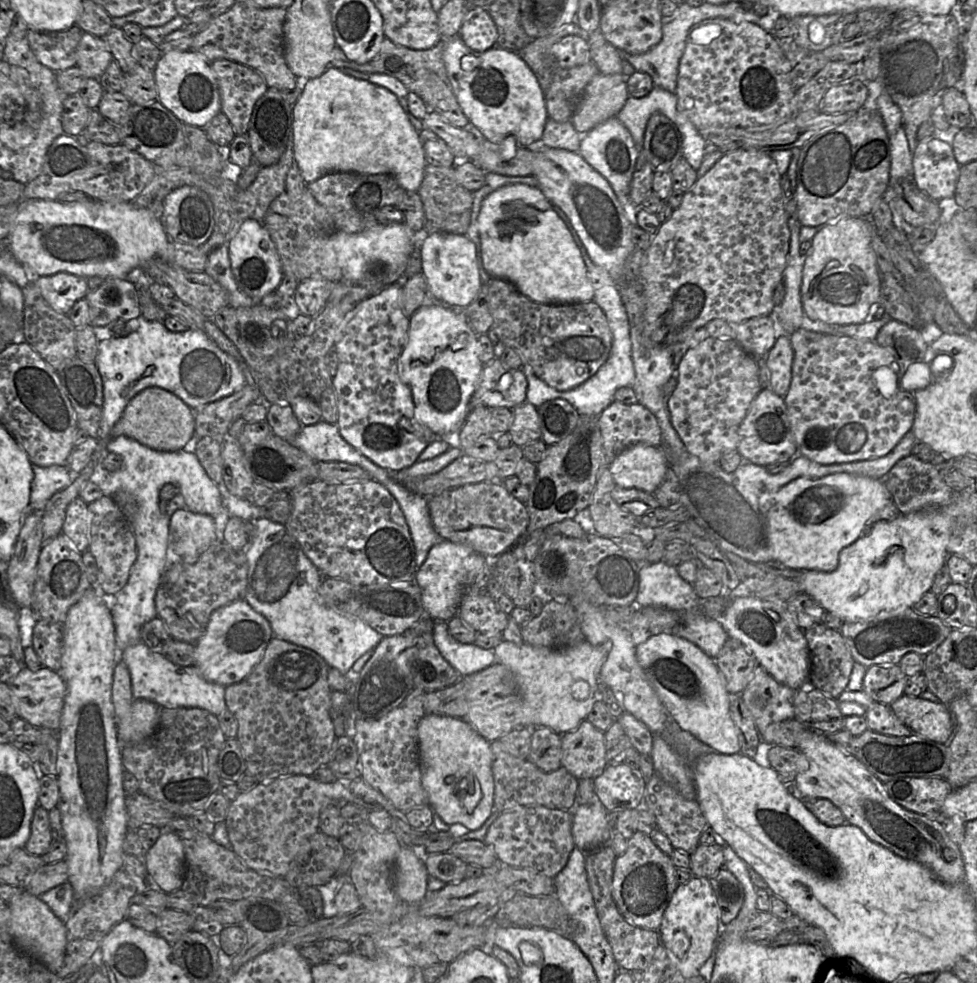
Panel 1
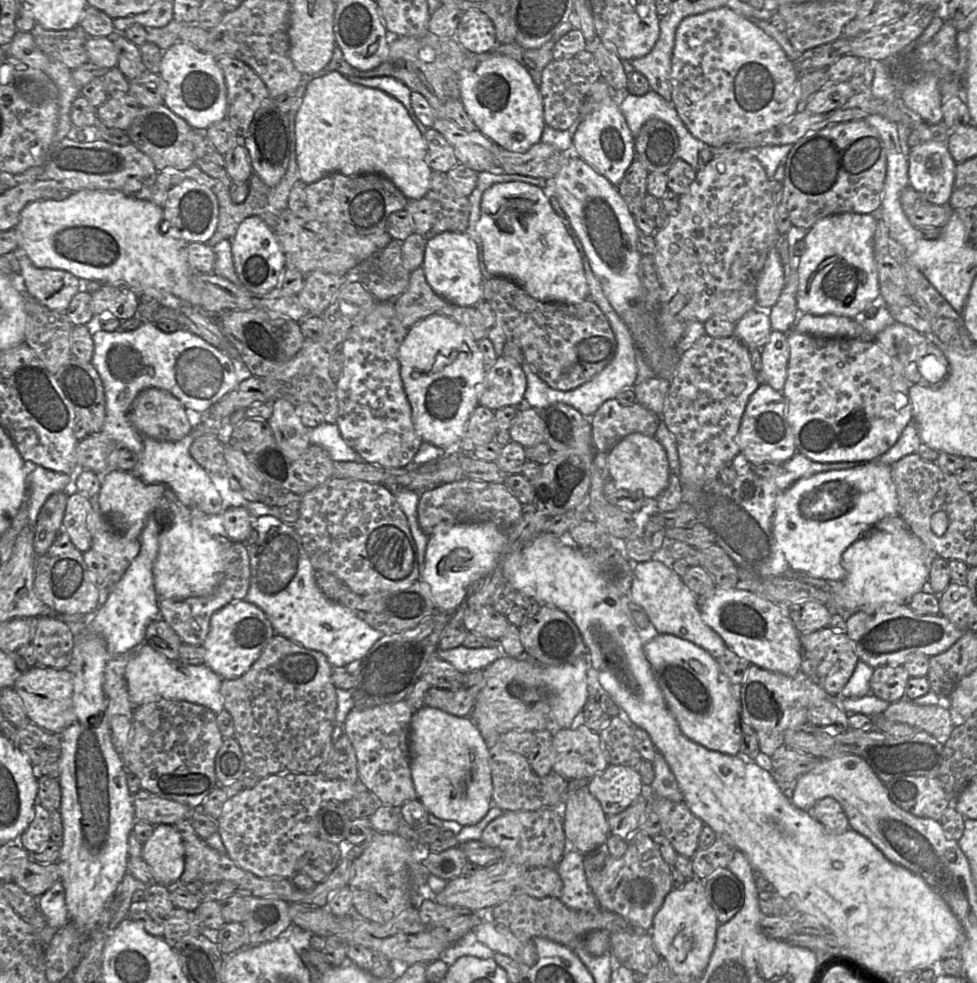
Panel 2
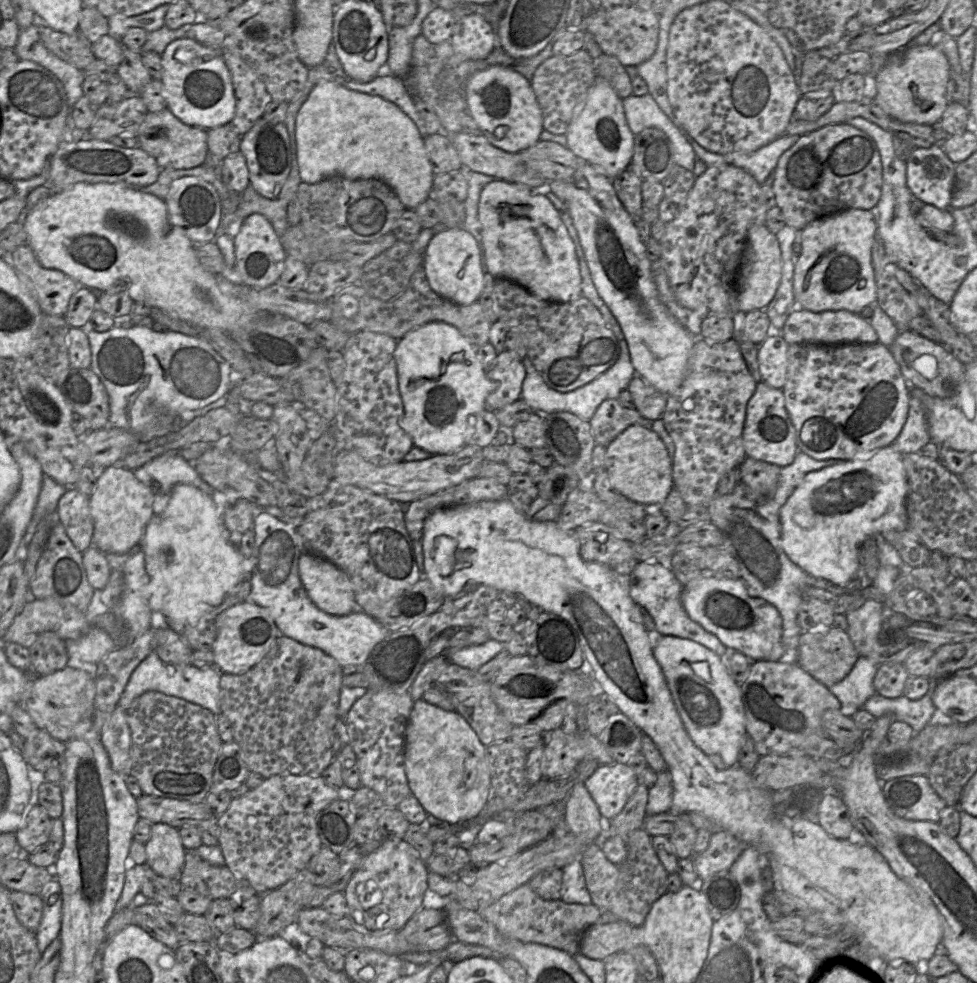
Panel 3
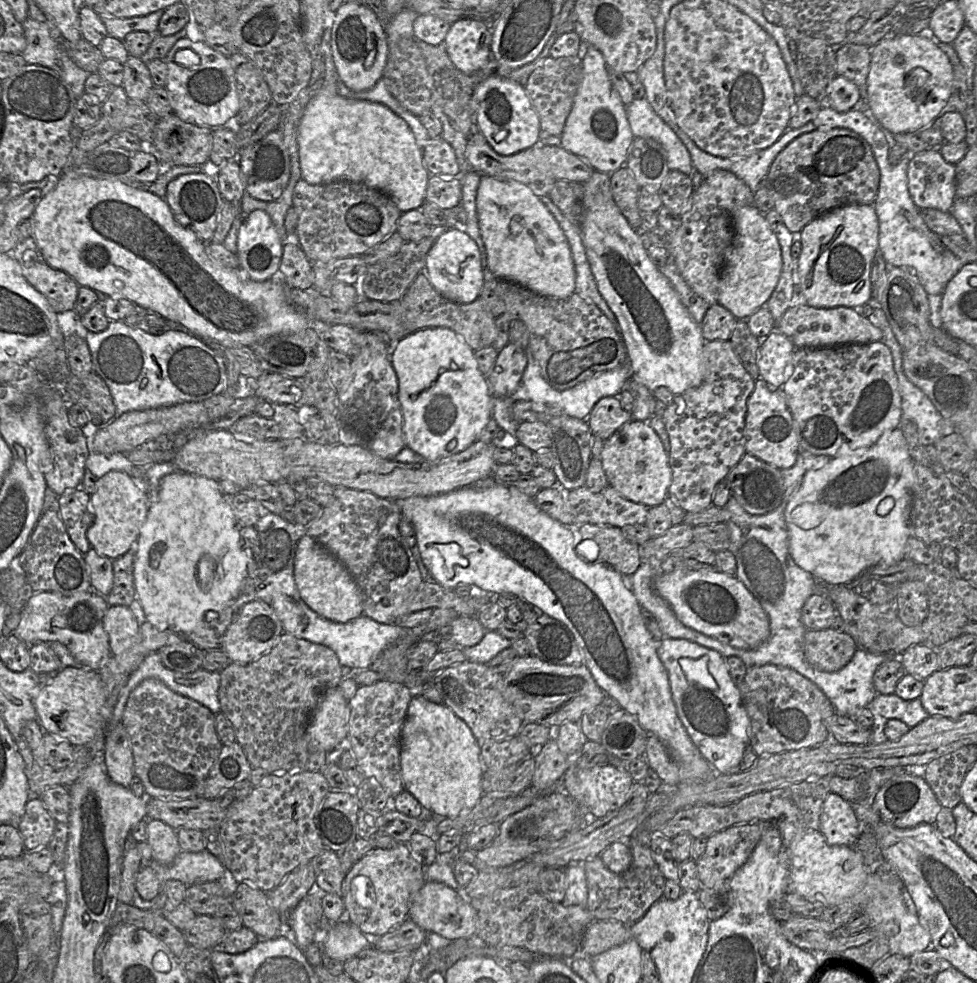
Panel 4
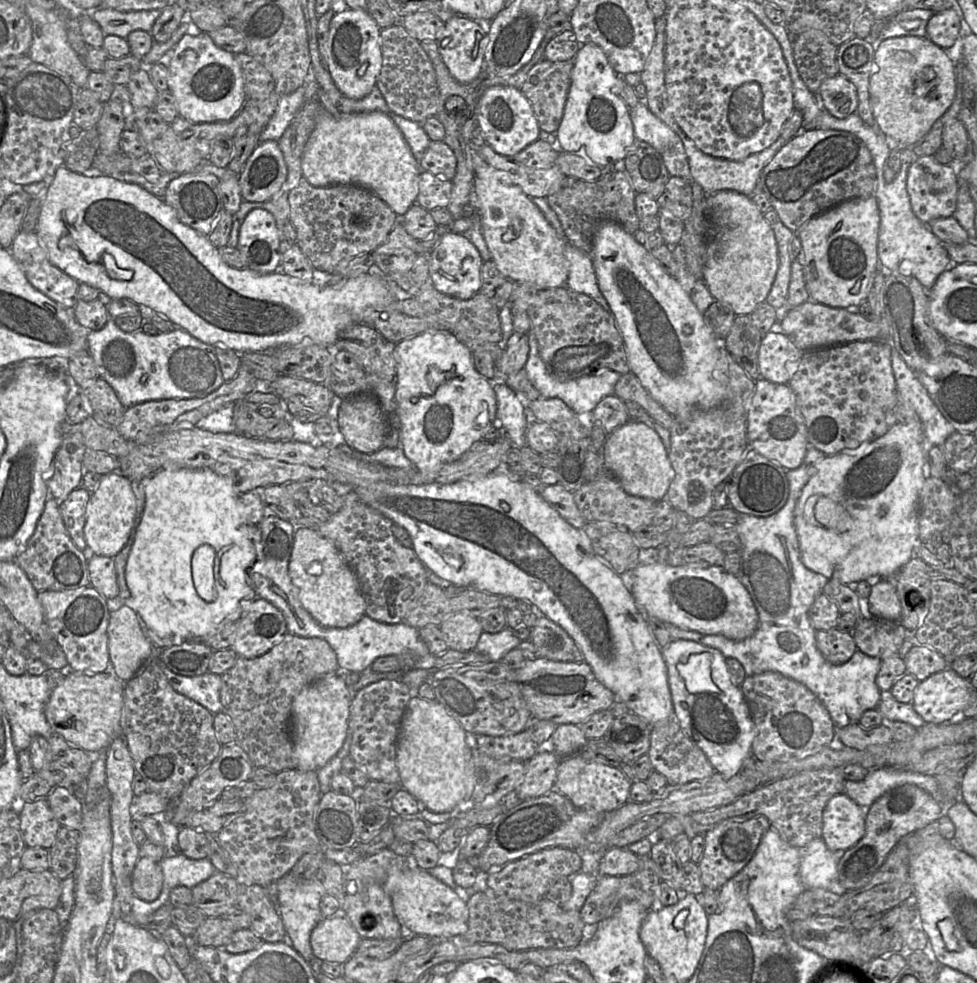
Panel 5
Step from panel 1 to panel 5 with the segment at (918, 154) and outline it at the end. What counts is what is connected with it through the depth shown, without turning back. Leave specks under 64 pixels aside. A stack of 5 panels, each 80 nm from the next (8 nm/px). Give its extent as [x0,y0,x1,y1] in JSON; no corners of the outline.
[907,155,959,225]

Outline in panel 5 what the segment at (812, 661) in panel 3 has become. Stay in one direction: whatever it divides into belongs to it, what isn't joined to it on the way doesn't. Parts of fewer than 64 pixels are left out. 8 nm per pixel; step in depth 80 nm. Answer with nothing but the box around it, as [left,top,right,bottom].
[816,628,856,665]

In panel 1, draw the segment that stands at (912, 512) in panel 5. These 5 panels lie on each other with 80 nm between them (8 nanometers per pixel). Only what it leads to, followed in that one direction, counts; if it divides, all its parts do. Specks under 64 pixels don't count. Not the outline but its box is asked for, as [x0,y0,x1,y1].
[768,473,892,572]

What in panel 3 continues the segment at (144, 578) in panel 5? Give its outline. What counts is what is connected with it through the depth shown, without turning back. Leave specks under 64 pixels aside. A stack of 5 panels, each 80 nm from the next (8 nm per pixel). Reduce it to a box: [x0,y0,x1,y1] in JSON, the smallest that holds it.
[139,484,243,625]

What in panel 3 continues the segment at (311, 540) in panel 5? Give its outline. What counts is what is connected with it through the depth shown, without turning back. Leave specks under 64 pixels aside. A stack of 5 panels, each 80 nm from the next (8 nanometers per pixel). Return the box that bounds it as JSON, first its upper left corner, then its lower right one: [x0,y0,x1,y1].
[298,551,360,616]

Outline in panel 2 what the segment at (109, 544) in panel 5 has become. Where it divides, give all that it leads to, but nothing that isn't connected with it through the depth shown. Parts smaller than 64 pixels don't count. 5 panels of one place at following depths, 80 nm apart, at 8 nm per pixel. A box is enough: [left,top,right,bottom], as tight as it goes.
[96,469,168,539]

